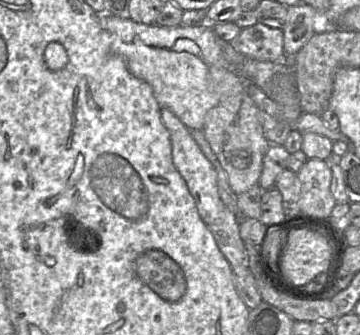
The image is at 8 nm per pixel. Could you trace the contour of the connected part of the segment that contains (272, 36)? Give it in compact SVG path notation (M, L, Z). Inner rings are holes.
M256 23L242 29L231 43L240 54L263 62L278 62L284 57L283 31Z

